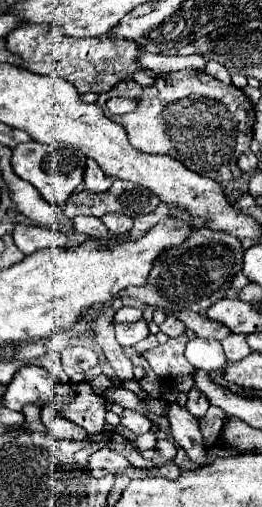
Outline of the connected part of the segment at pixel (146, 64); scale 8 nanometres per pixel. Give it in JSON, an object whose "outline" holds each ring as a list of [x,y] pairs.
{"outline":[[[141,50],[139,56],[137,56],[137,64],[141,68],[153,70],[155,74],[169,74],[169,72],[179,72],[179,70],[187,70],[187,68],[205,70],[207,60],[199,54],[193,54],[193,56],[165,56],[165,54],[149,54],[149,52]]]}

